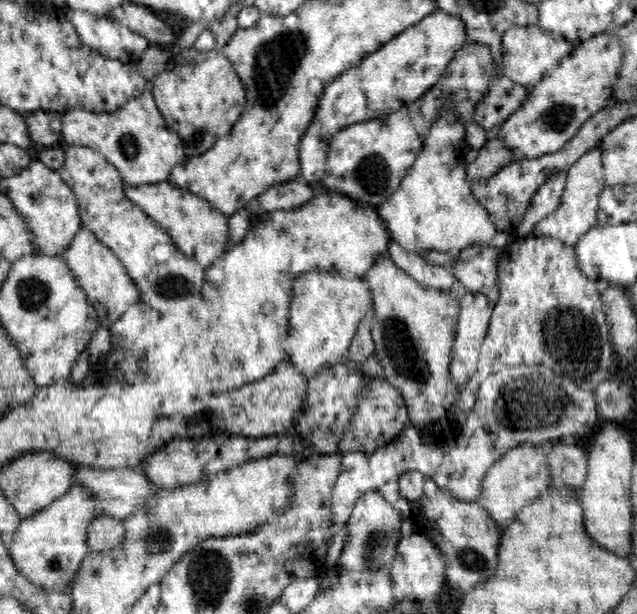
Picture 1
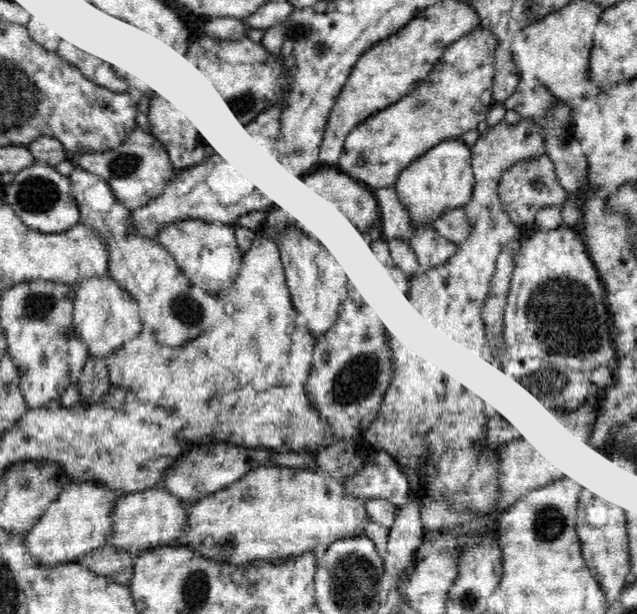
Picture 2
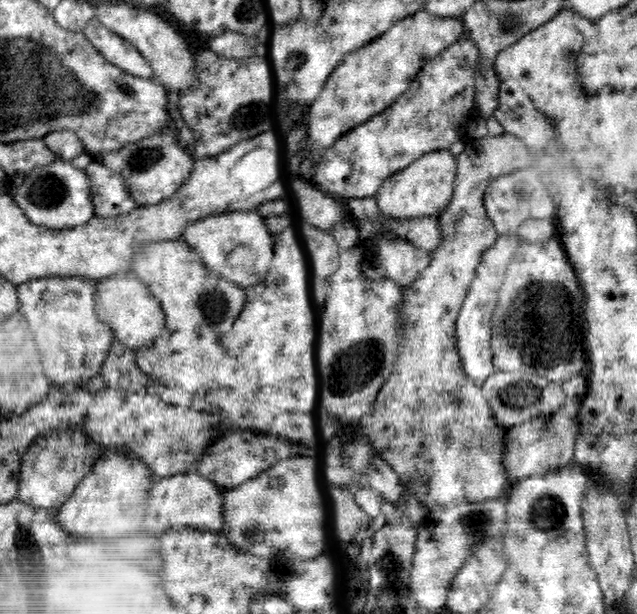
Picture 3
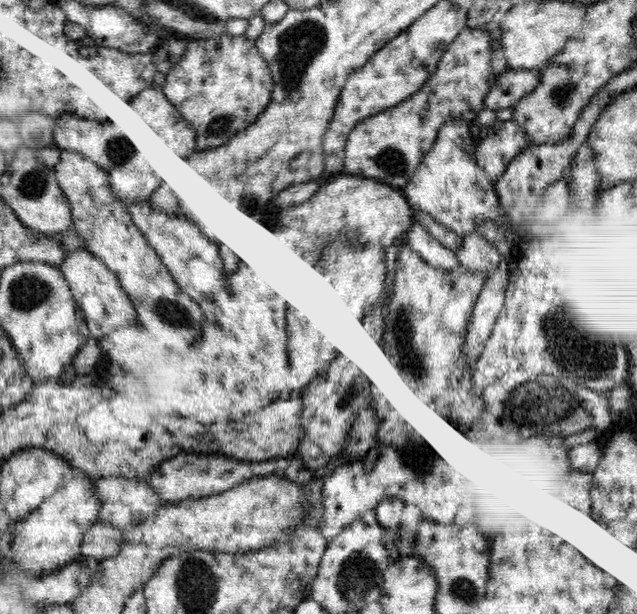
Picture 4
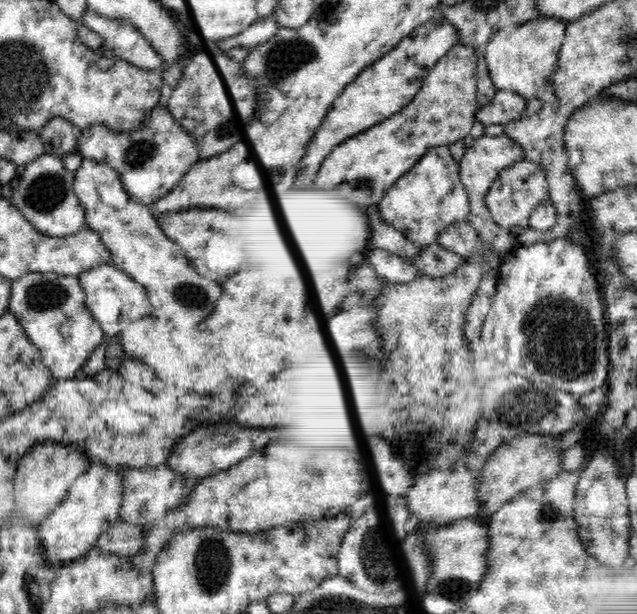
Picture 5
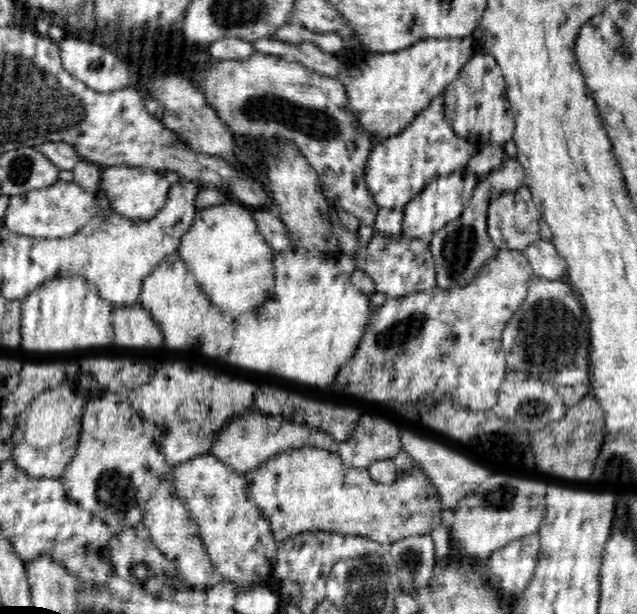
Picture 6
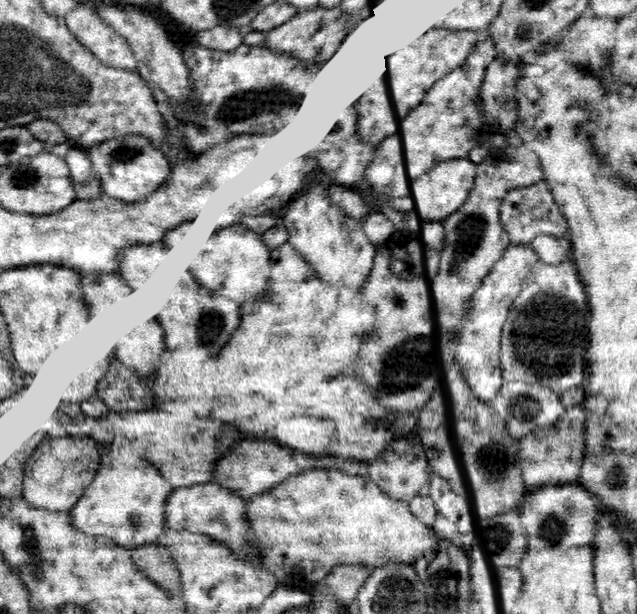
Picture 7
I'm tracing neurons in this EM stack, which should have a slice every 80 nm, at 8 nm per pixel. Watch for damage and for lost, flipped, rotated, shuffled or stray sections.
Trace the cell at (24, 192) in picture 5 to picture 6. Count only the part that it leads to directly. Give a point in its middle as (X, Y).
(62, 210)

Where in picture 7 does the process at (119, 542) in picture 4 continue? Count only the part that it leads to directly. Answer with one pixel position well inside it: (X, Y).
(156, 561)

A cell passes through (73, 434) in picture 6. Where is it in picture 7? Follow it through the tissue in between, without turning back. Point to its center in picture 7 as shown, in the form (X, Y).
(61, 468)

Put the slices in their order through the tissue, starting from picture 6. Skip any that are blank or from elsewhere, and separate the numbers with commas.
6, 7, 3, 2, 5, 4, 1

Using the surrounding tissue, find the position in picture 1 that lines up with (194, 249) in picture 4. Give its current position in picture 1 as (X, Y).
(207, 222)

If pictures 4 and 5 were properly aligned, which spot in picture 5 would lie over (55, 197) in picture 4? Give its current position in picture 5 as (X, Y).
(68, 205)

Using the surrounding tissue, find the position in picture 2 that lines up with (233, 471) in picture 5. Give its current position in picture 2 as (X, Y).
(219, 493)

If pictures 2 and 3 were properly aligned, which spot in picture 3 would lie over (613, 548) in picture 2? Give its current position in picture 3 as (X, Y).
(616, 536)

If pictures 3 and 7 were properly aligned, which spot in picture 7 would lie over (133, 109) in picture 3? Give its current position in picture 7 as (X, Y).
(117, 99)

